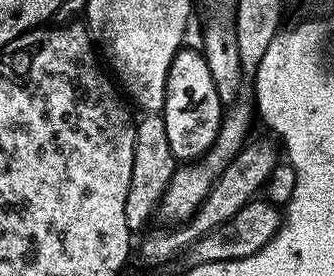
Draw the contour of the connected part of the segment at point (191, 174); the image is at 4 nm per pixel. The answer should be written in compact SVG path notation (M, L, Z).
M242 104L234 105L224 113L222 126L219 127L218 136L214 140L214 145L201 159L192 164L185 164L176 169L173 178L170 180L170 186L167 187L162 201L159 203L158 217L163 218L168 224L186 223L190 220L201 202L208 196L213 182L220 176L221 172L237 155L246 147L249 130L251 128L252 109Z

